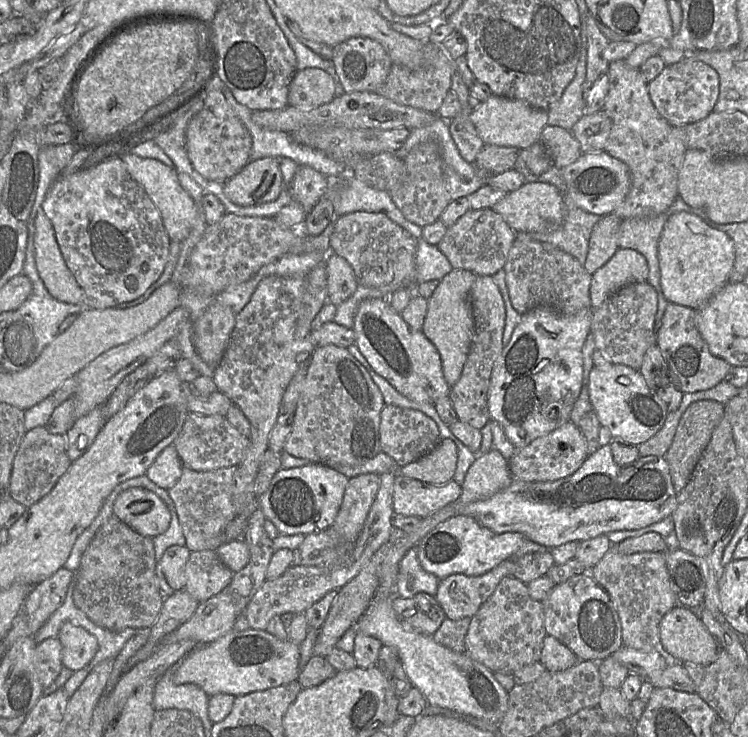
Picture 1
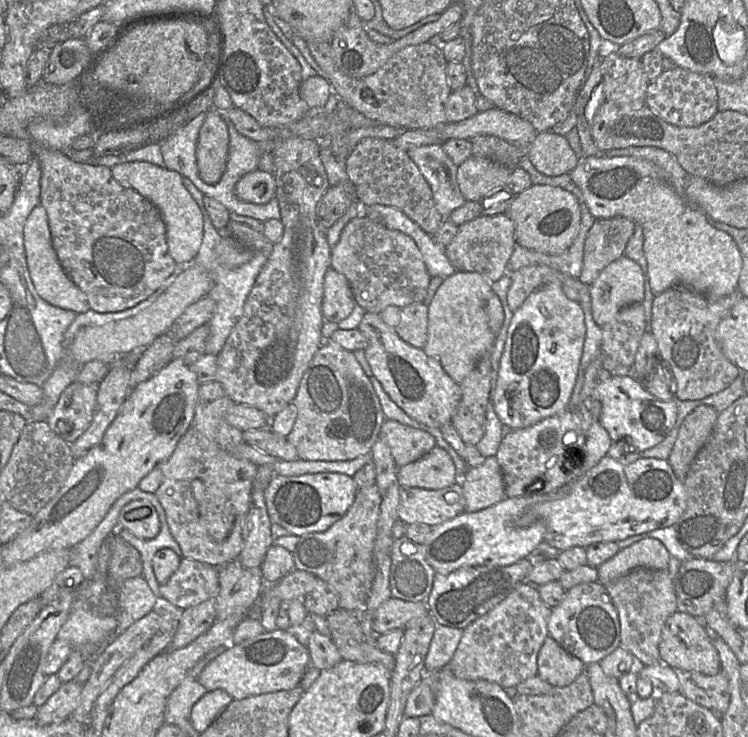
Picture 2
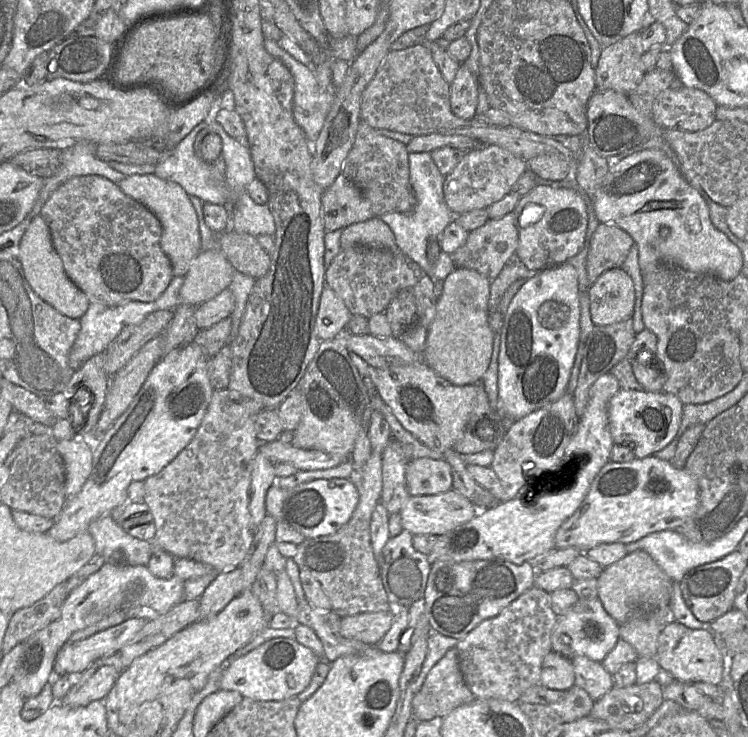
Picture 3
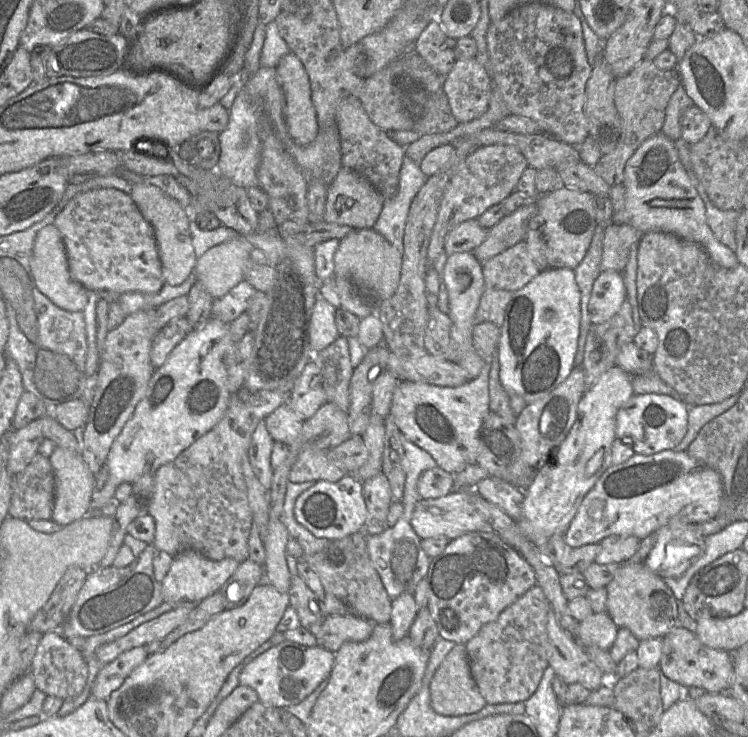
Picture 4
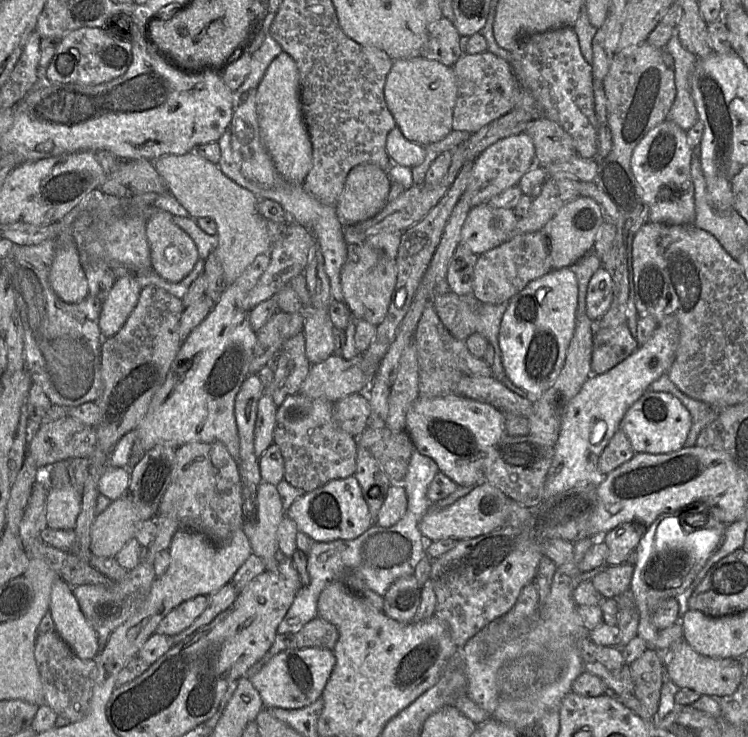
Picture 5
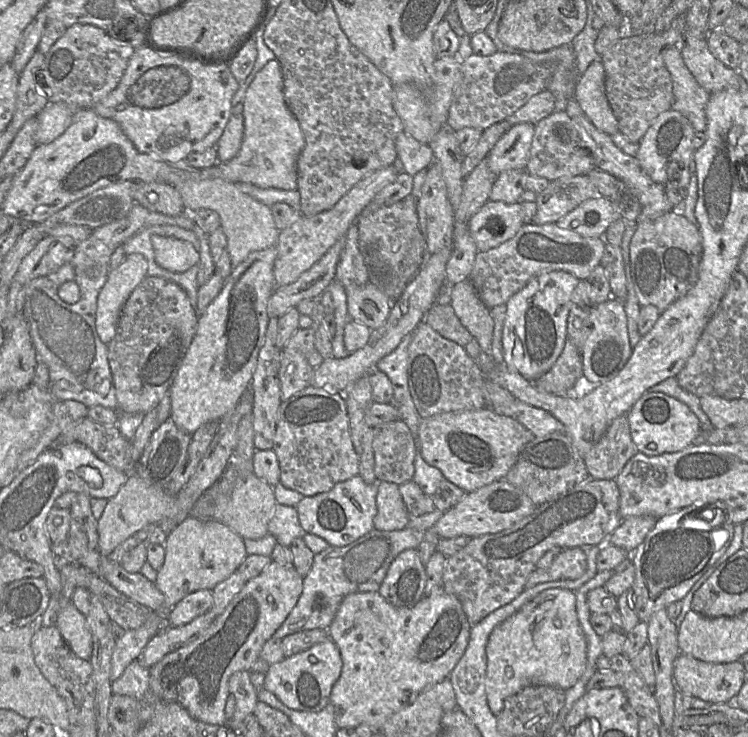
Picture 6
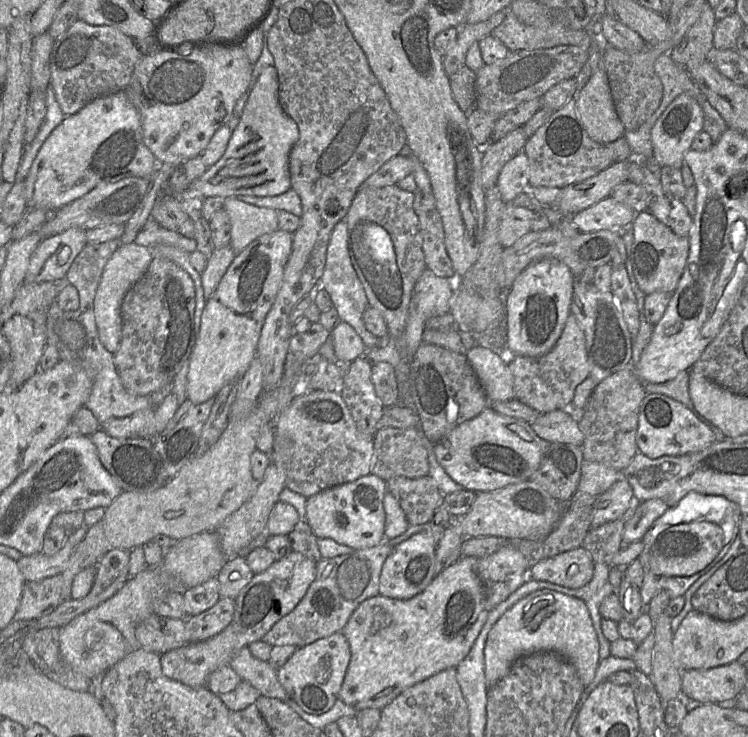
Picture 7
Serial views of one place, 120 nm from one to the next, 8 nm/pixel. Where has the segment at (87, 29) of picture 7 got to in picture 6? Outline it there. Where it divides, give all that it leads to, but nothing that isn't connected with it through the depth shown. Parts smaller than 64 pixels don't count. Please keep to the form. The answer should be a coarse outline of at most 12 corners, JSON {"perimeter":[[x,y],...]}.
{"perimeter":[[75,24],[45,55],[48,102],[92,107],[135,48]]}

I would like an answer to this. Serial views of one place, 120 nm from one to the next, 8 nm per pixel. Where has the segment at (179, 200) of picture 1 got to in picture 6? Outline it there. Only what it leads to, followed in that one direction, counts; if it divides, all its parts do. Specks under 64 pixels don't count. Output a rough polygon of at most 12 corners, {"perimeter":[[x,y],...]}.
{"perimeter":[[153,235],[156,263],[185,272],[200,255],[188,241]]}

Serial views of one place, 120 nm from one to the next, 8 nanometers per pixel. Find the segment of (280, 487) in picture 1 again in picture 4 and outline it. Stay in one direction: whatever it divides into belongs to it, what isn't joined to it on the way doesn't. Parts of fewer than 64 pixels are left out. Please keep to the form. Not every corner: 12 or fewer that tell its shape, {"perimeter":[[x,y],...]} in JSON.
{"perimeter":[[347,473],[297,498],[294,516],[318,538],[363,530],[362,481]]}

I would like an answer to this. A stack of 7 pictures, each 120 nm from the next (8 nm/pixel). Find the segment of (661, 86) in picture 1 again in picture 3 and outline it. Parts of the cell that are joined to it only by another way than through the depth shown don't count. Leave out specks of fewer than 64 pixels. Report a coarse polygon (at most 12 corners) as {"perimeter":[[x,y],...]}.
{"perimeter":[[669,88],[654,100],[661,127],[698,132],[716,120],[702,90]]}

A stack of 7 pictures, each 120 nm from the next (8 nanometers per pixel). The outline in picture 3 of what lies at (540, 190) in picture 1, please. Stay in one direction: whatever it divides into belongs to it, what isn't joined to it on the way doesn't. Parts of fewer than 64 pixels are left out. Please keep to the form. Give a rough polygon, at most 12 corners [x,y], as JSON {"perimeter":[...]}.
{"perimeter":[[538,184],[513,214],[515,255],[532,271],[584,245],[576,190]]}

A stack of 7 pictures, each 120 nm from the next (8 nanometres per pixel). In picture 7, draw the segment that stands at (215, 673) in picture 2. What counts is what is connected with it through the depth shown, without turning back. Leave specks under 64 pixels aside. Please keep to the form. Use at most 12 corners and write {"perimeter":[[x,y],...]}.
{"perimeter":[[342,632],[297,648],[277,670],[288,696],[321,715],[351,651]]}

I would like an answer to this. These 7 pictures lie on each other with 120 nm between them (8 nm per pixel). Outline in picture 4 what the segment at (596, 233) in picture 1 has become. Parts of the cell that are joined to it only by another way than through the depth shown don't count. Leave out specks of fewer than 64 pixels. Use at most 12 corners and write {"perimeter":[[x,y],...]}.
{"perimeter":[[604,228],[602,270],[622,272],[641,232]]}

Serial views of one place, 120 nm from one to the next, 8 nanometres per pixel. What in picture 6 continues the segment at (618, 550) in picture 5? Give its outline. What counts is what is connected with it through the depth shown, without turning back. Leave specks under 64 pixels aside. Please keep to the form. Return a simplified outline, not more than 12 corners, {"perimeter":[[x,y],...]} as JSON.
{"perimeter":[[657,518],[623,519],[607,542],[632,553]]}

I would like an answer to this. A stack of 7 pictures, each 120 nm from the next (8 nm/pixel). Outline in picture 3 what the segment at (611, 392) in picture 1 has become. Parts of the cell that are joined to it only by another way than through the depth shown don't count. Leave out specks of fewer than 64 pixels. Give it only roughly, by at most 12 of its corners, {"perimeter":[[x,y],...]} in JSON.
{"perimeter":[[620,388],[608,404],[614,444],[654,456],[677,434],[671,393]]}

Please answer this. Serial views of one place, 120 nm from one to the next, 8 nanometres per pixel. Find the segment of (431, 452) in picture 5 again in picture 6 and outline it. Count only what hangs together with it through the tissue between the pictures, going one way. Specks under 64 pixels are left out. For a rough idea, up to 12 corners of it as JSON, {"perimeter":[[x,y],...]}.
{"perimeter":[[489,407],[420,419],[423,459],[469,493],[534,436]]}

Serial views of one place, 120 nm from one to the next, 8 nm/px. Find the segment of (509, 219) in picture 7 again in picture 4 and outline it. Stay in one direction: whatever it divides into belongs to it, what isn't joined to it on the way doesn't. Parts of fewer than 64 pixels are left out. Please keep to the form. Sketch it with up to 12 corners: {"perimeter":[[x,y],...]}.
{"perimeter":[[477,219],[458,224],[445,239],[444,253],[471,252],[488,229]]}

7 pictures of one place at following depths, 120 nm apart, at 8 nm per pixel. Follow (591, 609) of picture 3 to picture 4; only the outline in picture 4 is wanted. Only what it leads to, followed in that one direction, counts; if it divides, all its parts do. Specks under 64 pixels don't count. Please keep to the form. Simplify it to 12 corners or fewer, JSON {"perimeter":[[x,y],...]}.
{"perimeter":[[608,612],[593,613],[578,623],[582,646],[609,650],[618,627]]}

